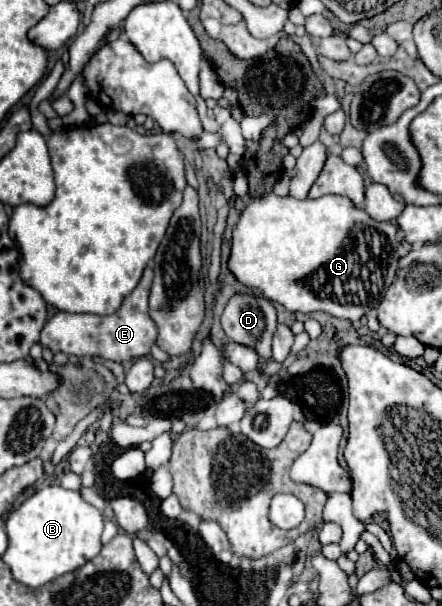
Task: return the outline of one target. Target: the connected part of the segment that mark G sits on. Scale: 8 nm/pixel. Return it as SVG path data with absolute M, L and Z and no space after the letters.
M274 193L260 199L252 199L240 213L240 221L232 231L232 255L228 261L230 271L240 283L262 289L264 297L284 305L288 311L312 313L326 311L340 319L358 321L368 309L374 309L392 285L398 265L398 227L390 221L378 223L368 217L364 209L358 209L340 195L324 195L320 199L294 199L276 197Z

